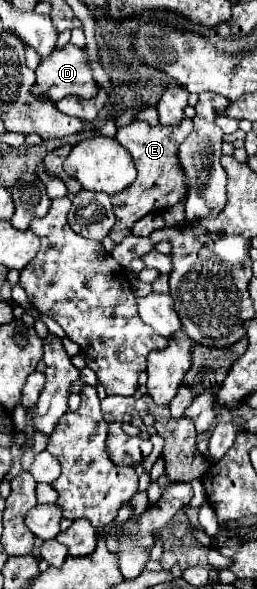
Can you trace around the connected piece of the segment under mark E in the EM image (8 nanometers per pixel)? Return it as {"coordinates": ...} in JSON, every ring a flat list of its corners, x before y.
{"coordinates":[[184,118,180,126,150,126,148,122,134,120,116,132,116,140,132,154,138,178,128,190,122,190,120,194,112,196,112,206,116,214,116,224,110,230,110,238,118,244,122,242,124,236,128,236,132,230,132,224,138,222,142,216,152,214,152,212,164,212,178,202,186,200,186,178,184,172,176,160,176,150,180,142,192,132,192,120]]}

